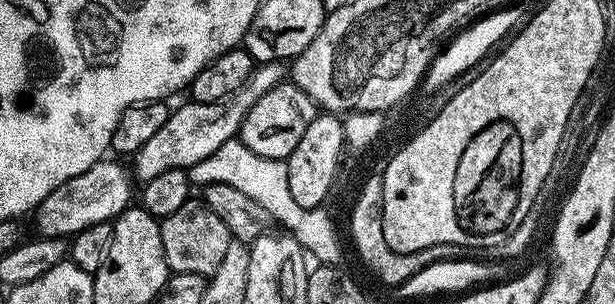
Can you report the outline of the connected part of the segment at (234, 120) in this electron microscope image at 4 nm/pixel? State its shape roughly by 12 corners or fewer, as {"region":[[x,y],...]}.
{"region":[[257,63],[231,96],[173,107],[135,153],[143,182],[191,170],[237,139],[250,106],[285,83]]}

